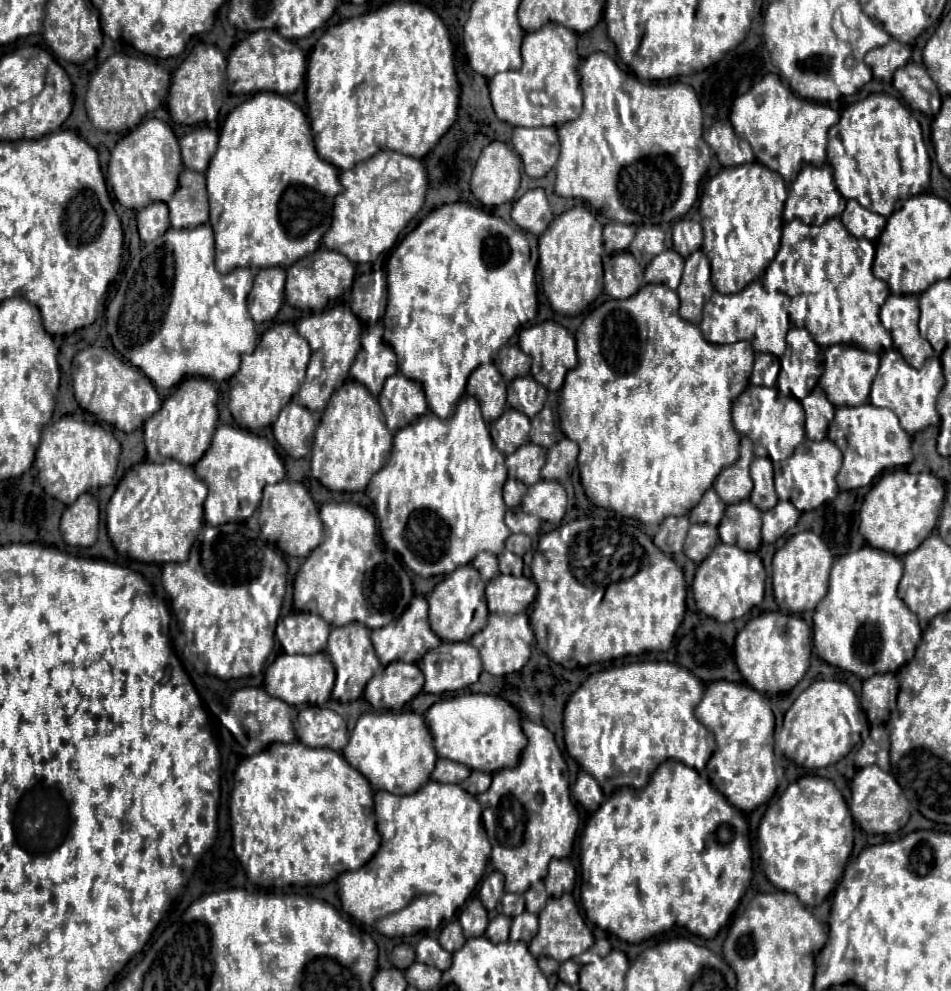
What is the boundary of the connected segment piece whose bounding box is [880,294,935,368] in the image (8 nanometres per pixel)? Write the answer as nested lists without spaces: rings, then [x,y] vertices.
[[[888,296],[880,308],[880,320],[892,334],[894,348],[914,368],[920,368],[924,360],[934,356],[930,343],[918,332],[918,296]]]

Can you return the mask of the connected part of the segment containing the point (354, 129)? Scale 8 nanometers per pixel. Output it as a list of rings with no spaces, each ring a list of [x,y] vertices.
[[[420,2],[386,4],[380,10],[368,12],[364,16],[358,16],[358,18],[344,20],[342,24],[328,28],[322,34],[322,38],[316,42],[316,46],[310,54],[308,72],[306,72],[306,100],[308,100],[308,106],[310,106],[308,116],[310,116],[310,124],[312,124],[316,150],[326,162],[330,162],[332,166],[336,166],[340,170],[350,170],[350,168],[354,168],[354,164],[358,164],[366,158],[372,158],[380,150],[394,150],[394,152],[400,152],[400,154],[406,154],[406,156],[424,158],[430,152],[430,148],[454,124],[456,110],[458,110],[458,80],[456,80],[456,72],[454,72],[454,54],[452,54],[452,42],[450,42],[448,28],[444,26],[440,16],[436,16],[428,6],[422,6]]]

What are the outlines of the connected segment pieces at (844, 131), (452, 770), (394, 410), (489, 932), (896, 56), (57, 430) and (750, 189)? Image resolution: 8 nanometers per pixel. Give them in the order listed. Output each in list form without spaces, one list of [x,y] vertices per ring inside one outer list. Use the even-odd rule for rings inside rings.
[[[870,94],[842,110],[838,124],[828,134],[828,160],[834,168],[834,182],[840,194],[846,200],[858,200],[866,210],[886,218],[892,214],[896,200],[922,194],[930,184],[930,156],[924,146],[920,124],[901,100],[886,94]]]
[[[438,758],[436,768],[432,772],[432,780],[436,780],[436,782],[458,782],[460,784],[464,778],[468,778],[468,774],[470,774],[468,766],[446,760],[446,758]]]
[[[400,372],[386,380],[378,402],[386,416],[386,426],[392,432],[408,426],[428,410],[422,386],[418,382],[410,382],[410,378],[404,378]]]
[[[498,914],[496,918],[492,918],[486,928],[486,938],[490,938],[492,942],[506,942],[508,932],[510,932],[510,922],[512,920],[504,914]]]
[[[890,40],[886,46],[874,48],[864,56],[864,62],[872,70],[872,76],[884,82],[890,82],[892,74],[904,64],[908,64],[908,60],[910,60],[910,46],[898,40]]]
[[[66,415],[42,430],[34,466],[38,468],[38,480],[46,494],[58,498],[64,504],[72,504],[80,494],[112,482],[120,453],[121,446],[112,432],[106,432],[98,424]]]
[[[760,162],[720,170],[704,184],[699,211],[704,228],[702,252],[712,264],[712,284],[720,294],[744,290],[760,278],[780,248],[782,208],[788,198],[782,176]]]

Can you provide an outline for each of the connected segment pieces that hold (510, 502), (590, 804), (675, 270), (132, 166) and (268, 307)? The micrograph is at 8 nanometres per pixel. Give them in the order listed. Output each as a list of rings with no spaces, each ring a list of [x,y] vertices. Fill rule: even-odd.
[[[510,478],[510,480],[504,484],[504,502],[506,502],[506,506],[508,506],[508,508],[518,506],[520,500],[522,500],[522,496],[526,494],[526,490],[528,490],[526,484]]]
[[[588,772],[578,774],[572,795],[576,798],[576,802],[588,812],[596,812],[600,808],[600,804],[604,802],[604,794],[602,794],[596,778],[590,776]]]
[[[664,250],[656,258],[652,258],[652,262],[648,264],[644,282],[666,284],[668,288],[676,290],[682,278],[682,270],[684,270],[684,258],[674,250]]]
[[[150,118],[138,124],[136,130],[114,146],[108,162],[108,182],[118,204],[124,208],[142,210],[152,202],[170,202],[174,190],[178,188],[178,176],[182,170],[184,164],[172,128],[158,118]]]
[[[284,268],[258,270],[254,278],[254,288],[248,294],[248,310],[256,324],[272,320],[278,314],[284,302],[284,282],[286,282]]]

